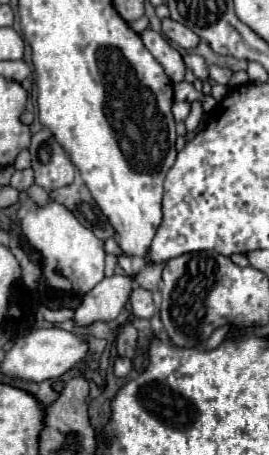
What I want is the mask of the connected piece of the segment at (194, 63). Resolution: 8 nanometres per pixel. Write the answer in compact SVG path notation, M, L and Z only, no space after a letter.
M184 53L184 55L182 55L182 59L184 59L186 67L188 67L188 69L192 69L192 73L194 73L198 79L202 79L202 81L204 81L204 91L208 91L208 93L210 93L210 85L208 85L208 69L206 69L204 59L202 59L202 57L198 57L198 55L194 55L194 53Z

